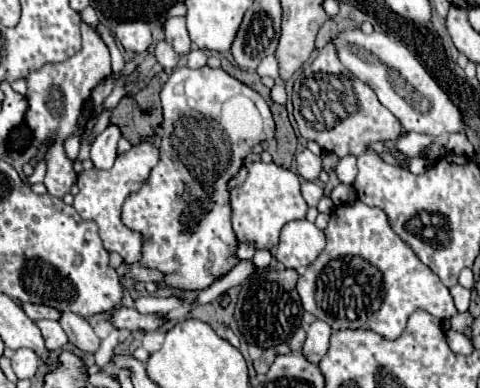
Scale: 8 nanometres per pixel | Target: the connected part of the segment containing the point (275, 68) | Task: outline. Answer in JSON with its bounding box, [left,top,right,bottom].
[257,55,279,79]

